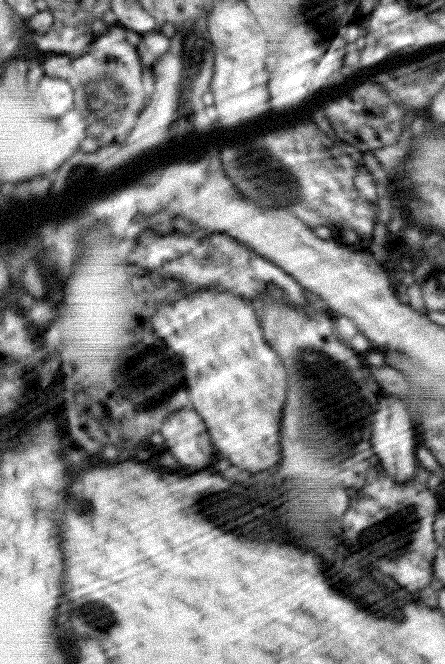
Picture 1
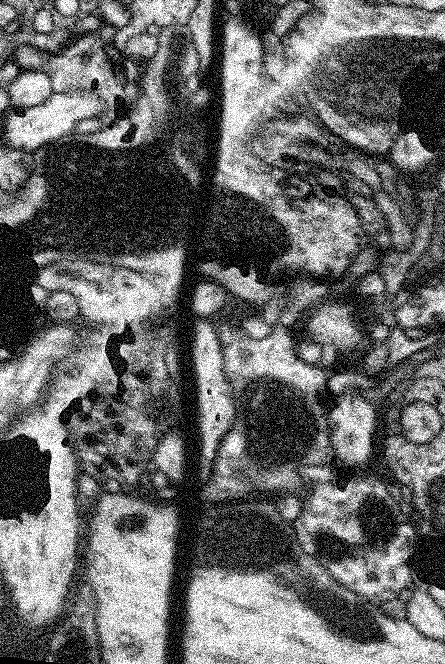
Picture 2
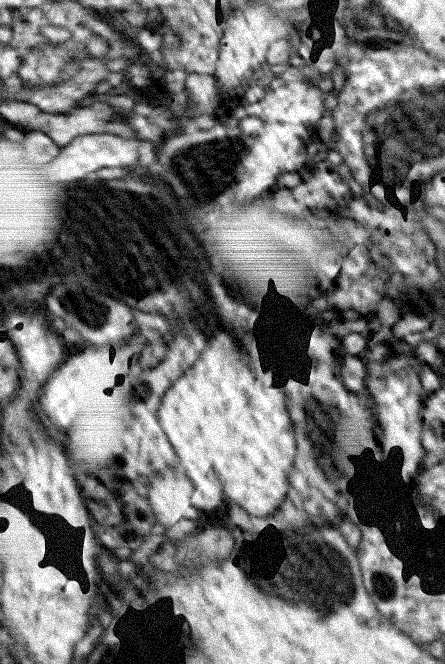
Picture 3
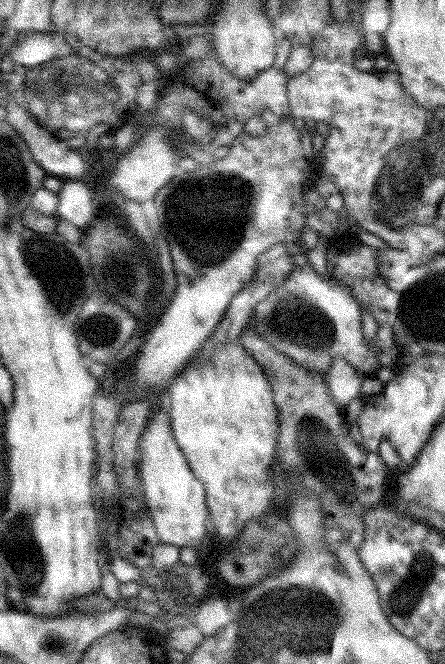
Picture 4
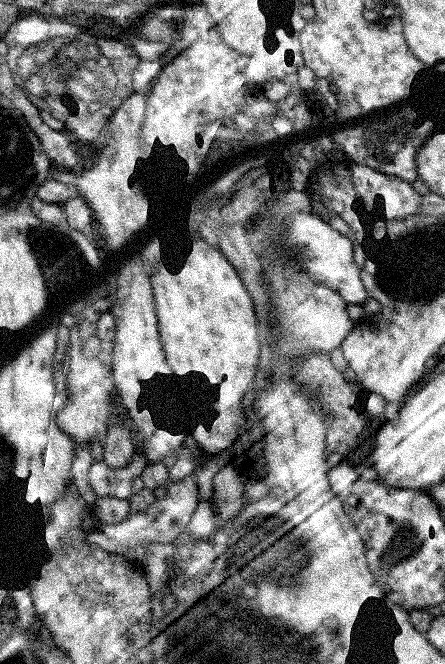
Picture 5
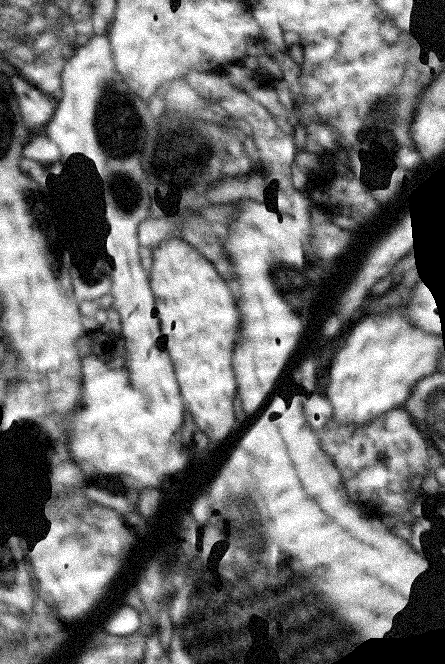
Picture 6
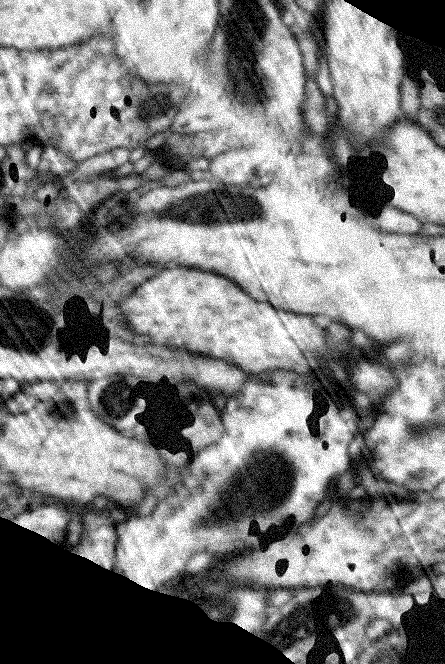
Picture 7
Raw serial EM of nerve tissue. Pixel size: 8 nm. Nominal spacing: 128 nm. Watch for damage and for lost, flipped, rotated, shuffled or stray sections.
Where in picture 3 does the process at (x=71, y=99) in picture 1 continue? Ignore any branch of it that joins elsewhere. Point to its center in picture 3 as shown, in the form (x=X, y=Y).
(x=40, y=151)

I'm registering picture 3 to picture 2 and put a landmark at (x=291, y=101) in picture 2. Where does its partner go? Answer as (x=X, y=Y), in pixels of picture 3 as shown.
(x=341, y=156)

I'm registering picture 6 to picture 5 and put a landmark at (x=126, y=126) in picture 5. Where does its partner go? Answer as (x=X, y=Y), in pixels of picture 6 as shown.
(x=94, y=71)

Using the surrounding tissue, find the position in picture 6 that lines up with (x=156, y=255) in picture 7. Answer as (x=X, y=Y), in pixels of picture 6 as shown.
(x=214, y=236)

